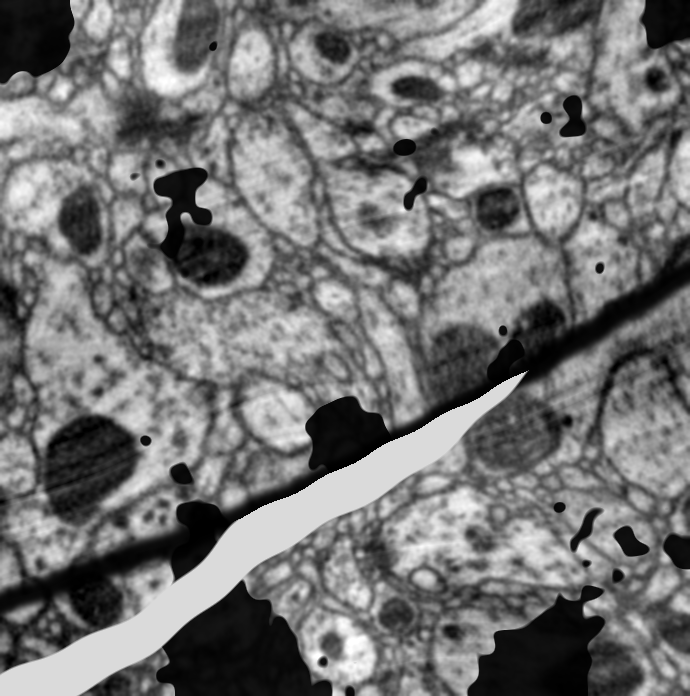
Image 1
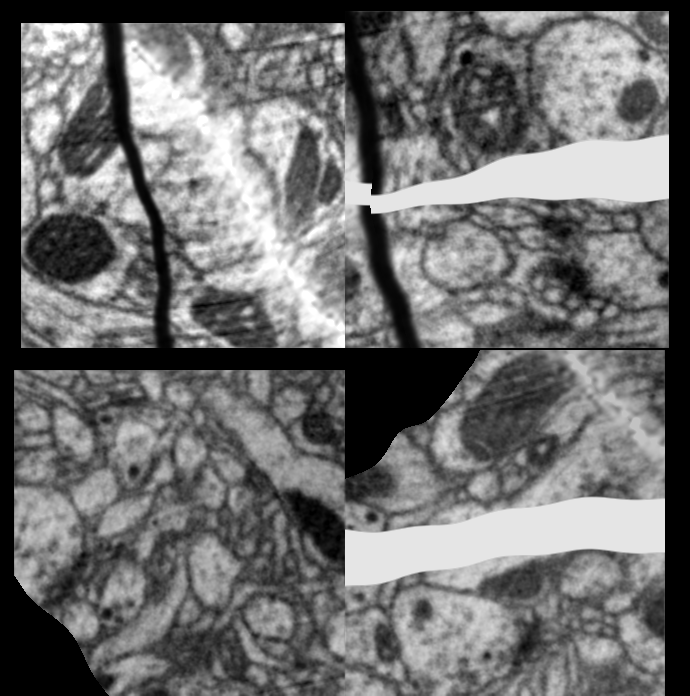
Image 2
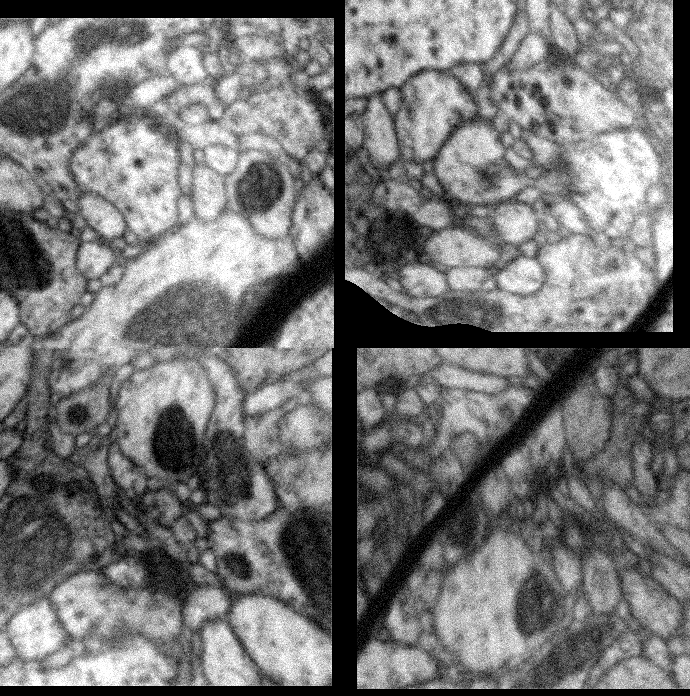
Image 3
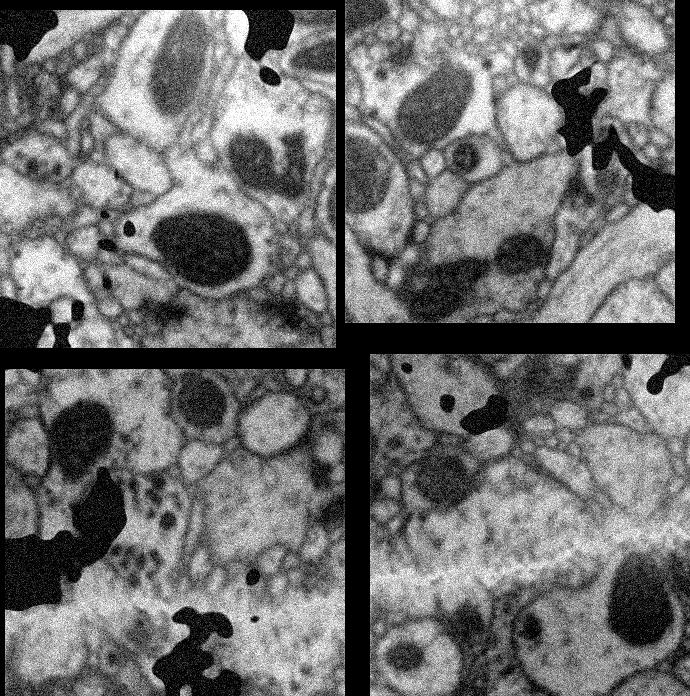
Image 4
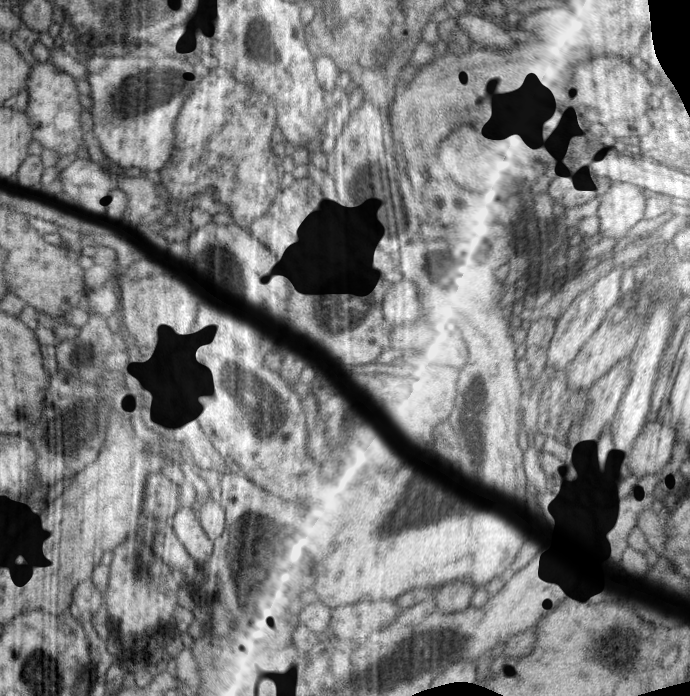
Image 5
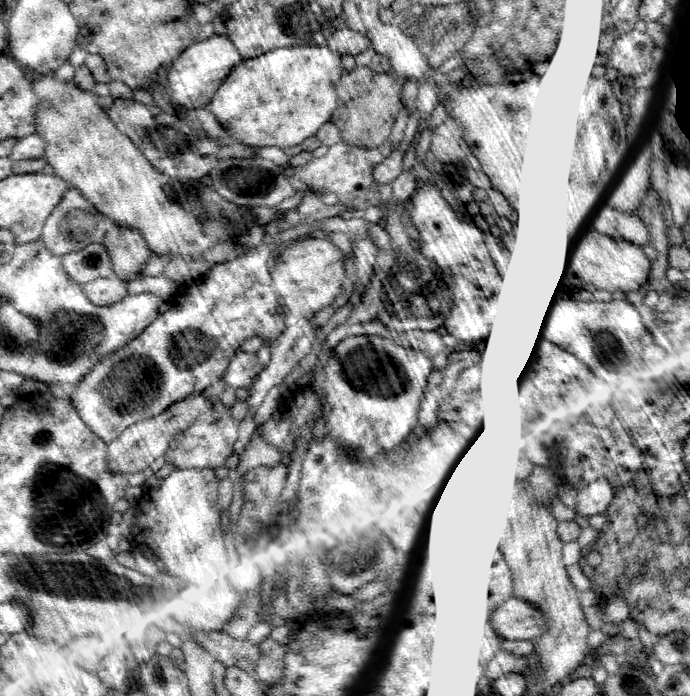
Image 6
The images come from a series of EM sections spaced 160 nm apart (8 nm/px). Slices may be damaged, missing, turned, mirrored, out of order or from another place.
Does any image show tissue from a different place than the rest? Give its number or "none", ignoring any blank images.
none

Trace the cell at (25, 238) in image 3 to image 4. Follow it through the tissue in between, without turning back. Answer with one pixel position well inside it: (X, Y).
(230, 335)

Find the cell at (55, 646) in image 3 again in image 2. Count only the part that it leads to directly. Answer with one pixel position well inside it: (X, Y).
(269, 618)

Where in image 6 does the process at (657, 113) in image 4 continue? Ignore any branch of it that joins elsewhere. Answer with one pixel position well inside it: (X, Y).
(42, 34)

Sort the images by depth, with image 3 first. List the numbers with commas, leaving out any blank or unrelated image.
3, 1, 4, 6, 5, 2

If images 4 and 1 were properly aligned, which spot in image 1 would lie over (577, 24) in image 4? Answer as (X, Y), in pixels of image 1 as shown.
(612, 77)

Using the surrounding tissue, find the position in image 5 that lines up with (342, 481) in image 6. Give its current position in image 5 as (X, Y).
(342, 325)

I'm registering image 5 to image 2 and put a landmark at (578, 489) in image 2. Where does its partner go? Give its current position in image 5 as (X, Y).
(398, 522)

